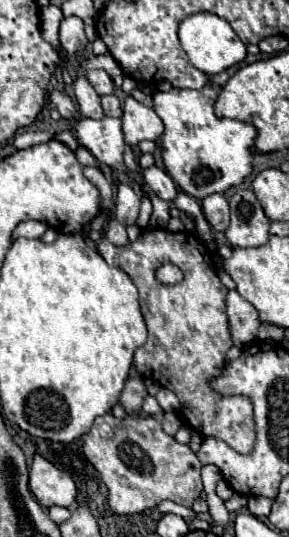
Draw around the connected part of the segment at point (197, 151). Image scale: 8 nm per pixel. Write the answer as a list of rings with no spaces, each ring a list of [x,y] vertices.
[[[204,86],[204,90],[180,90],[172,88],[170,92],[154,92],[154,112],[164,122],[162,134],[162,162],[172,180],[198,200],[214,194],[226,192],[230,186],[240,184],[252,172],[252,144],[256,138],[254,126],[216,118],[214,100],[218,90],[214,86]]]

